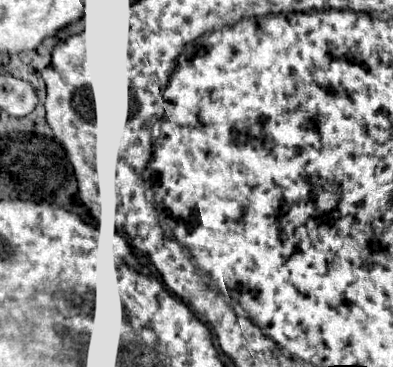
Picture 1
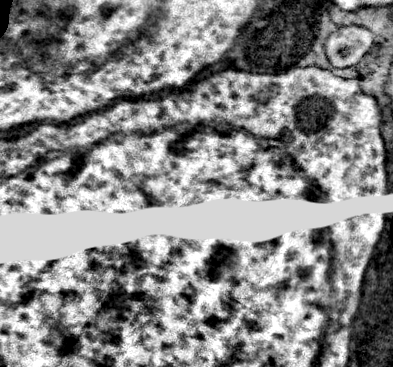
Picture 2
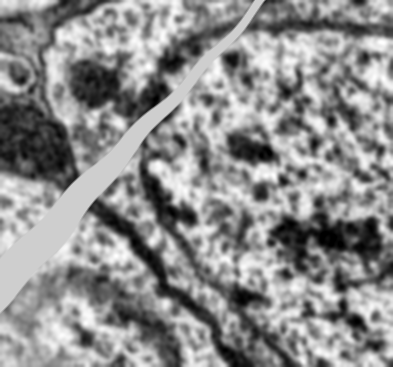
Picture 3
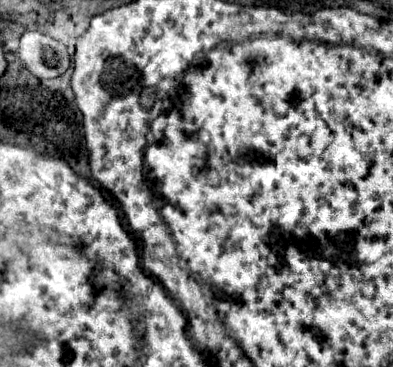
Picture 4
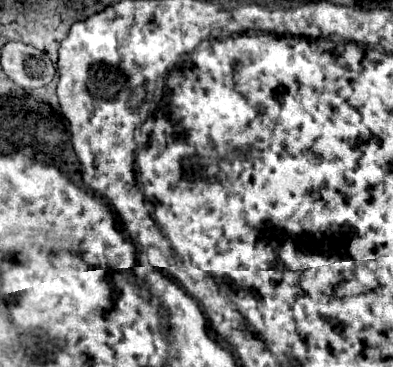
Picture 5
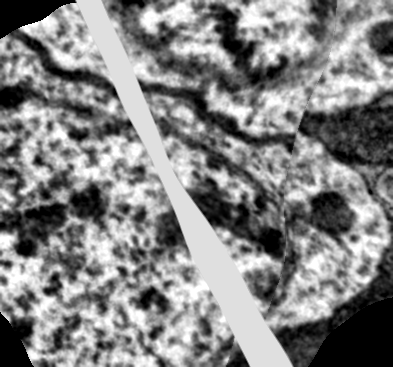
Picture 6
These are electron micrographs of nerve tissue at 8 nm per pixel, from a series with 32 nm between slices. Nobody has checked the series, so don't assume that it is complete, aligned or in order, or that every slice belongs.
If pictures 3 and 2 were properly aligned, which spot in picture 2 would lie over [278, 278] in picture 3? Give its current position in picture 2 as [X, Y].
[87, 204]

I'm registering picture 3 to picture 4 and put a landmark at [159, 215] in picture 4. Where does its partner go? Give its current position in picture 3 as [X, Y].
[173, 229]

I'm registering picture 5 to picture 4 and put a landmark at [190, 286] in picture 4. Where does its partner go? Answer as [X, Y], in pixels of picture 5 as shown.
[206, 285]

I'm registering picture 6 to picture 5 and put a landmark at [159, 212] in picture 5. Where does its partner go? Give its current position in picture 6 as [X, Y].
[206, 156]

